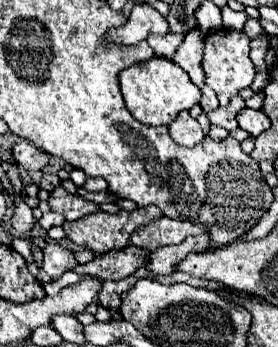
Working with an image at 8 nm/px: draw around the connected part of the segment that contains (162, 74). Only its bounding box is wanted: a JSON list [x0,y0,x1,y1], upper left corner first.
[119,56,201,126]

